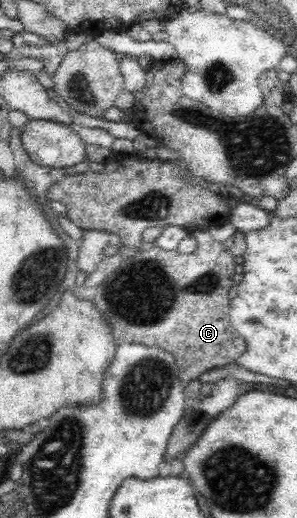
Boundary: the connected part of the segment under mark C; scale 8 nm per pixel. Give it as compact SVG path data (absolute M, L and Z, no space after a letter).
M208 230L197 231L193 235L196 248L188 254L180 254L177 250L165 251L156 246L129 253L119 267L96 287L92 300L98 313L112 327L116 347L133 343L170 353L180 369L182 384L188 384L188 380L194 380L208 370L234 363L247 351L245 339L232 327L229 318L229 292L237 283L234 269L237 259L222 242L212 238Z

